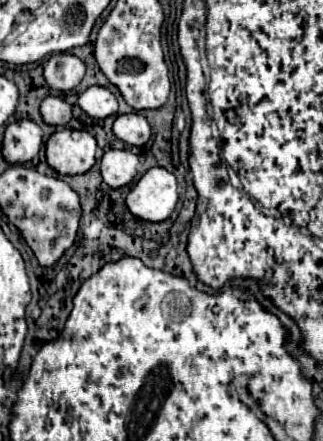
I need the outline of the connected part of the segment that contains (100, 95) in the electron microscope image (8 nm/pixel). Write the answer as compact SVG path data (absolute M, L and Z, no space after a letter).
M89 87L85 93L79 95L77 103L93 119L105 119L117 113L117 99L105 87Z

